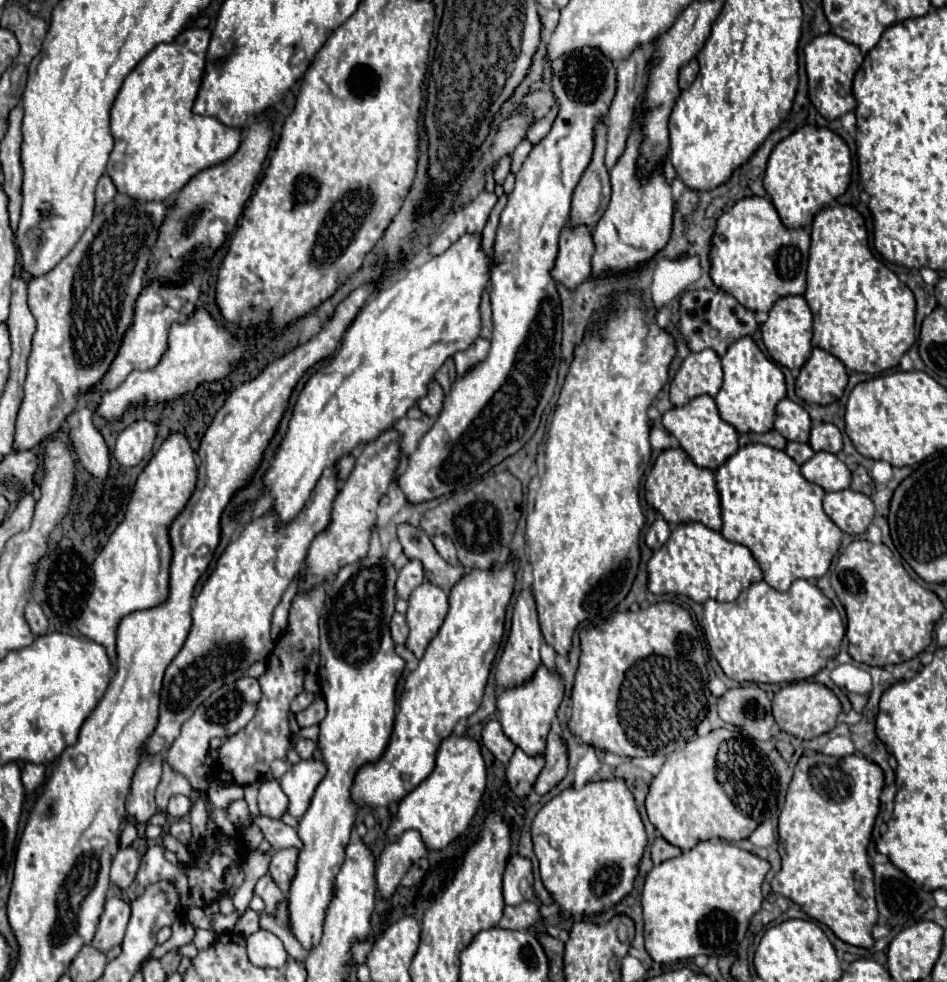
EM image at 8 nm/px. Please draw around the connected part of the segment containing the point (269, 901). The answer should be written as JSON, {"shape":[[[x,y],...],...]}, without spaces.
{"shape":[[[264,874],[258,882],[256,882],[256,888],[254,888],[254,894],[260,896],[264,900],[264,914],[270,914],[270,916],[276,916],[278,912],[278,904],[286,898],[280,888],[272,882],[272,878],[268,874]]]}

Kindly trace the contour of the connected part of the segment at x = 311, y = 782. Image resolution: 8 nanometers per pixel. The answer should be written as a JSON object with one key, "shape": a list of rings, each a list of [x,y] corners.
{"shape":[[[300,760],[298,764],[292,766],[292,770],[288,770],[282,776],[280,786],[290,800],[288,804],[290,816],[300,818],[308,810],[314,790],[324,776],[326,776],[326,766],[322,760]]]}

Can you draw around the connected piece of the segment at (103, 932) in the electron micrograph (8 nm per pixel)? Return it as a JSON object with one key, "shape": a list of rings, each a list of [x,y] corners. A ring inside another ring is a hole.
{"shape":[[[118,896],[108,898],[104,904],[104,912],[100,916],[98,930],[92,940],[94,946],[100,948],[102,952],[108,952],[112,946],[120,944],[126,932],[128,920],[130,920],[130,904]]]}

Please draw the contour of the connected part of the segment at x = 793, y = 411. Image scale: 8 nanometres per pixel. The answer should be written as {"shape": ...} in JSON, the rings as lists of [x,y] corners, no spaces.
{"shape":[[[784,398],[778,402],[776,408],[774,430],[778,430],[788,442],[808,442],[810,416],[802,406]]]}

